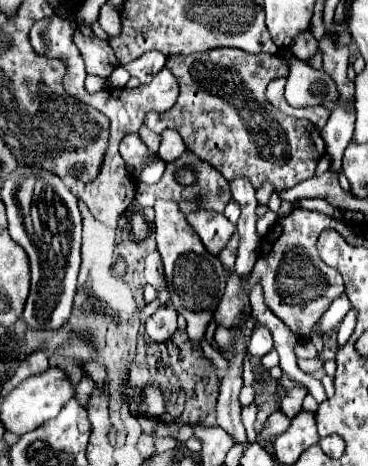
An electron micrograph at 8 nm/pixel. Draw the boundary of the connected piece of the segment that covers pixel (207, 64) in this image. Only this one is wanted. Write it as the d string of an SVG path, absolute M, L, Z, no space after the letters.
M225 47L219 51L205 51L203 55L169 55L167 67L179 81L179 97L177 103L163 115L147 115L145 125L153 133L161 133L165 127L177 129L187 149L199 159L211 163L217 171L221 171L227 181L245 177L255 189L271 183L275 191L285 191L313 177L317 161L325 155L321 133L307 119L295 119L275 111L265 99L267 83L275 77L287 75L285 59L277 55L251 55Z

